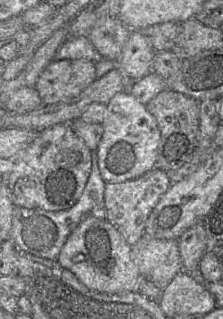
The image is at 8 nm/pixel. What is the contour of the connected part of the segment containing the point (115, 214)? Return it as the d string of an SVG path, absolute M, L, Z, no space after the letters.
M156 167L134 179L119 183L106 183L104 189L105 219L116 227L130 246L135 245L145 232L148 216L171 184L168 173Z

